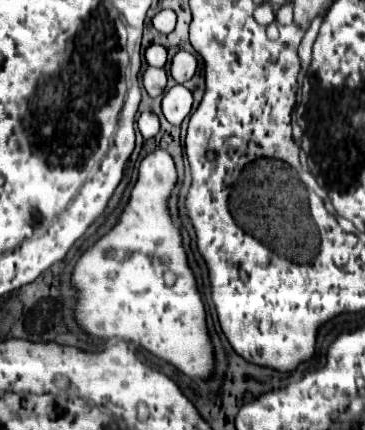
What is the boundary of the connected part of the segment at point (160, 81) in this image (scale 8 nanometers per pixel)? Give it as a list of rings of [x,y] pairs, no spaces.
[[[147,66],[147,70],[143,72],[143,86],[147,90],[147,94],[151,98],[157,98],[163,94],[165,86],[167,86],[167,74],[163,68],[151,68]]]

